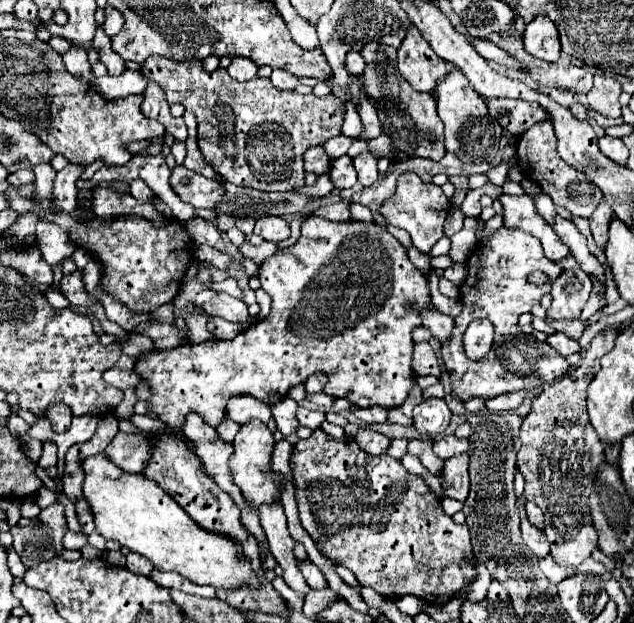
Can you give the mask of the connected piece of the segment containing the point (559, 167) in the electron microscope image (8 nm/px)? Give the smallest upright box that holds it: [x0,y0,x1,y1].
[516,120,602,218]

